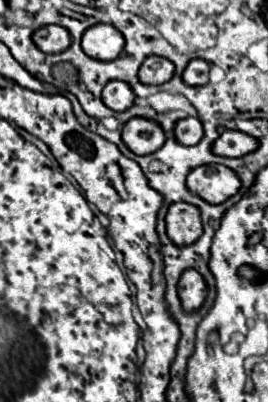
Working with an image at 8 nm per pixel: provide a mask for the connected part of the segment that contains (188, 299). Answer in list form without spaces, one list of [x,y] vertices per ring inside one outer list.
[[[184,270],[178,282],[178,294],[186,312],[198,310],[206,298],[206,282],[202,274],[198,274],[198,270]]]

